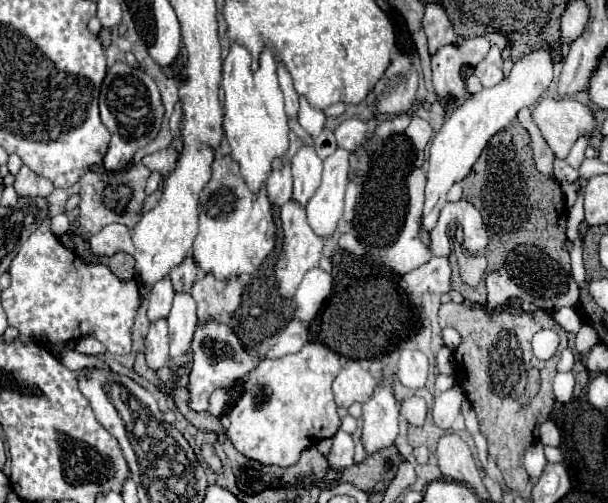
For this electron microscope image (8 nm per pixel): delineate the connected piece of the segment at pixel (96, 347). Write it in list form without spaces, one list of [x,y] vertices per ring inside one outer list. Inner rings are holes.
[[[91,336],[79,340],[79,342],[75,344],[73,350],[81,352],[81,354],[87,354],[87,356],[99,356],[99,354],[105,354],[105,346],[103,346],[99,340],[91,338]]]

